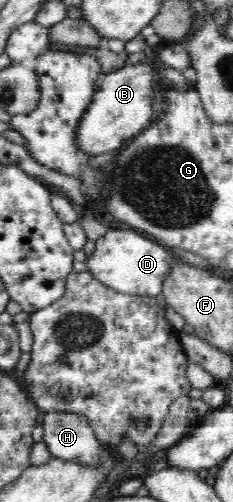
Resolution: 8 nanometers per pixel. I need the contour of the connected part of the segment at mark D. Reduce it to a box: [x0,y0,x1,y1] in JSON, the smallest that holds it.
[86,230,172,297]

